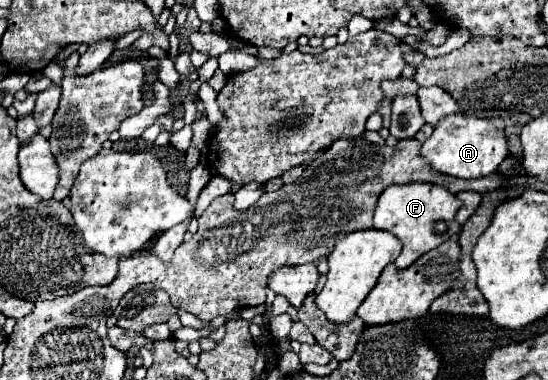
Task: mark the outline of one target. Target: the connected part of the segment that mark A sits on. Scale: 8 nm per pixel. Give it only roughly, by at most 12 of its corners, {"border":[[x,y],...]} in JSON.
{"border":[[467,114],[441,118],[421,156],[473,180],[509,156],[505,134]]}

